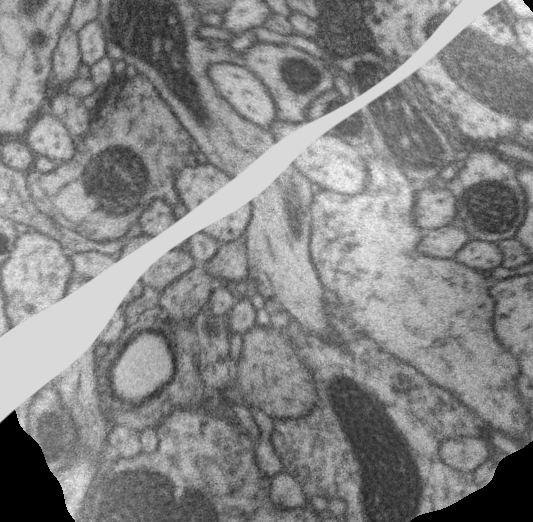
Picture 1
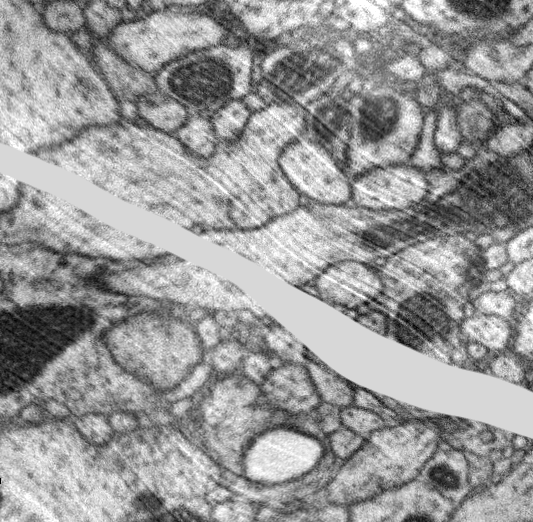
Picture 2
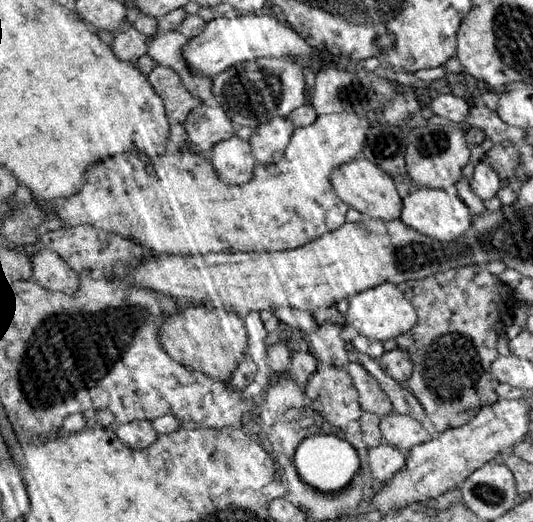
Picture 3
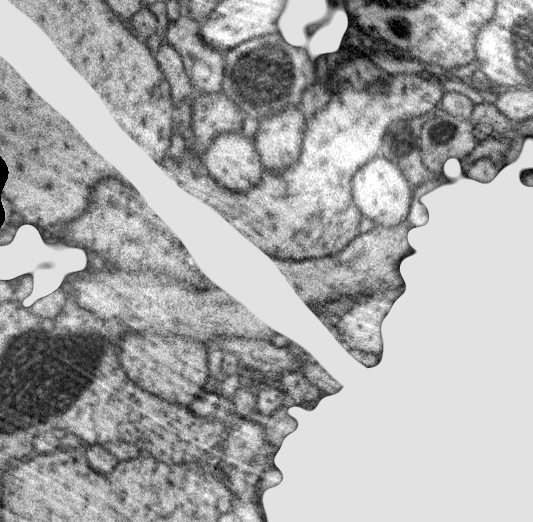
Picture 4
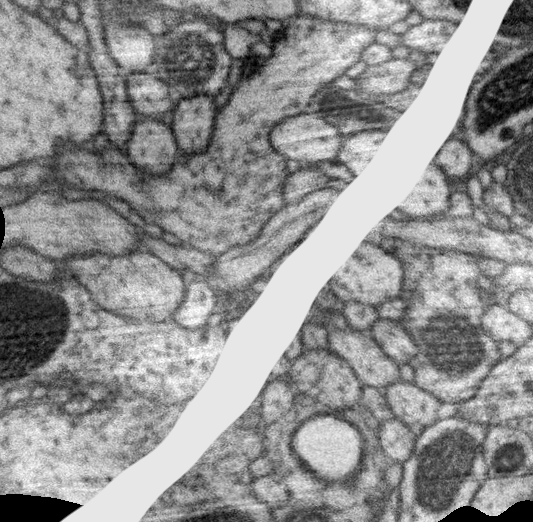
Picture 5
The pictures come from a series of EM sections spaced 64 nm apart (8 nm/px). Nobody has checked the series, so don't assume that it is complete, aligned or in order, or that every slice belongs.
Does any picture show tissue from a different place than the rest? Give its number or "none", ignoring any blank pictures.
none

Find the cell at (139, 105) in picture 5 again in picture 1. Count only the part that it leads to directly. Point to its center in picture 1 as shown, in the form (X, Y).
(480, 255)

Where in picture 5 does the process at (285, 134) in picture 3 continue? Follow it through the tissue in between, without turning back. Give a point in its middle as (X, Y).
(194, 121)

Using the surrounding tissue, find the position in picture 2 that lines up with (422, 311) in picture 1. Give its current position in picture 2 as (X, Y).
(142, 181)

